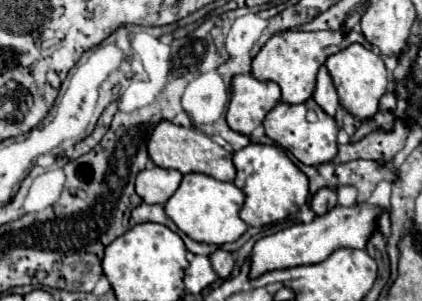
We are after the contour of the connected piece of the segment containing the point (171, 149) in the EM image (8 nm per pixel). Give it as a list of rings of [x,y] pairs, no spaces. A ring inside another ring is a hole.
[[[160,121],[150,139],[148,139],[148,155],[154,161],[154,165],[164,169],[176,169],[180,173],[204,173],[218,181],[234,181],[236,169],[232,163],[232,153],[228,153],[224,147],[216,145],[208,135],[204,135],[198,129],[186,129],[178,127],[170,121]]]

